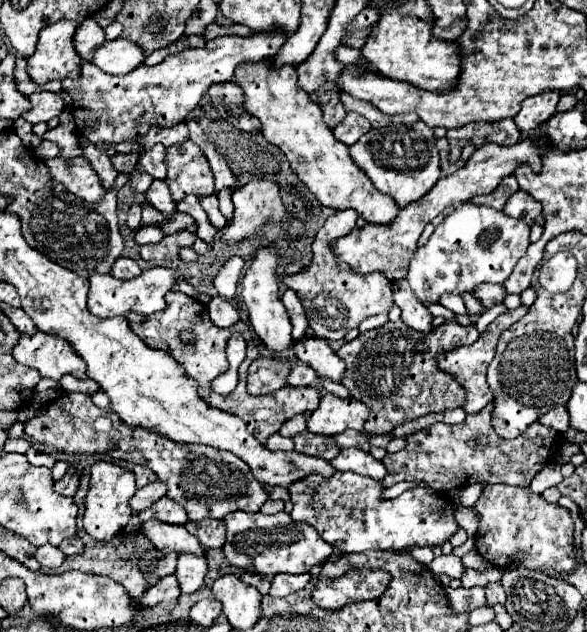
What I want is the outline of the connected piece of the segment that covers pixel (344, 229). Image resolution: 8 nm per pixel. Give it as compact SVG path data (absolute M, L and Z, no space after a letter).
M353 209L335 211L313 239L311 263L295 275L281 277L281 283L287 289L293 289L297 297L301 297L301 303L305 307L309 327L313 329L313 333L327 341L343 339L353 327L359 327L359 323L365 317L371 317L377 313L389 313L393 305L391 281L383 277L383 273L377 273L377 271L367 275L351 273L351 269L347 269L347 265L339 265L339 261L335 261L335 253L331 253L331 241L343 237L345 233L351 233L355 229L355 221L357 221L357 213Z

